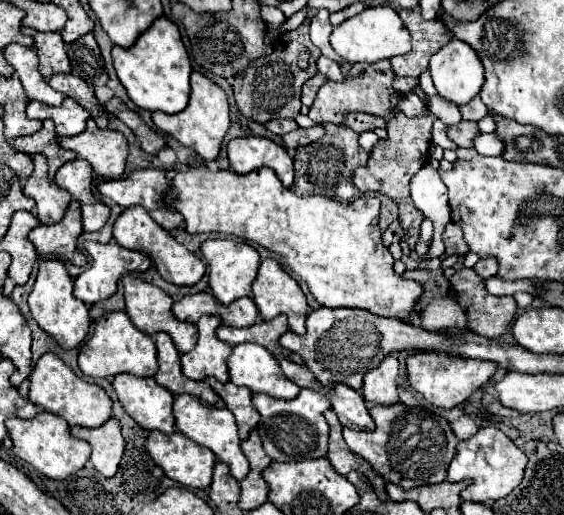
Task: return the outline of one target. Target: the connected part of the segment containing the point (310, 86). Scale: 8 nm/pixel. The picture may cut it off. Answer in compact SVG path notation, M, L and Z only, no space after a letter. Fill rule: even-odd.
M317 73L315 77L311 77L305 85L303 85L303 97L301 97L301 101L303 101L303 105L313 105L313 101L315 101L315 95L317 95L317 91L319 91L319 87L323 85L327 81L327 77L323 77L323 73Z

